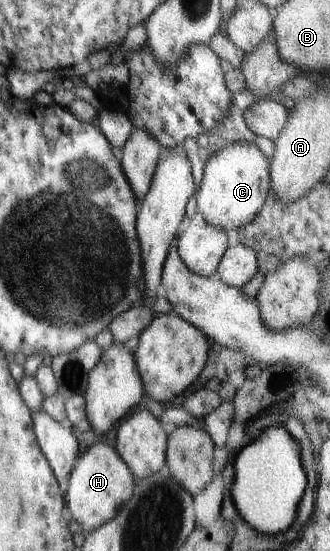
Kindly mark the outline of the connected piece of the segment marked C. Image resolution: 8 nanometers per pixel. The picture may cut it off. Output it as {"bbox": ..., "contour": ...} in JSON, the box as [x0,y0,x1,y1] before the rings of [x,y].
{"bbox":[195,144,271,232],"contour":[[[227,144],[204,159],[200,189],[195,192],[197,210],[206,223],[224,232],[238,230],[257,216],[271,190],[270,159],[254,144]]]}

